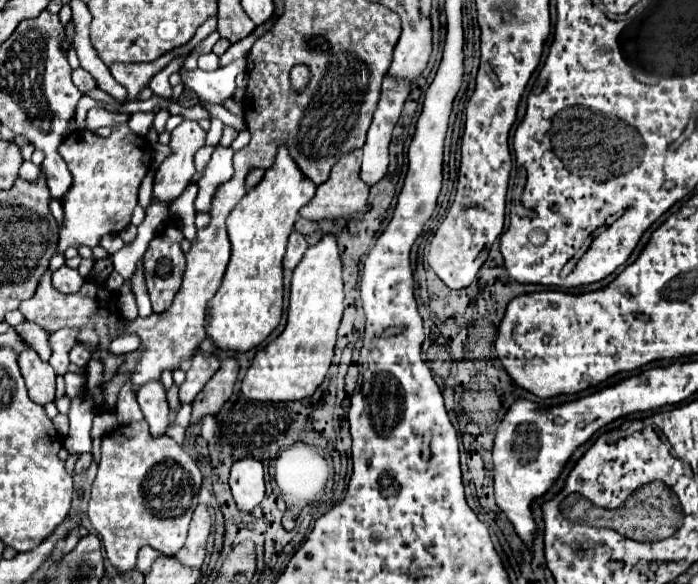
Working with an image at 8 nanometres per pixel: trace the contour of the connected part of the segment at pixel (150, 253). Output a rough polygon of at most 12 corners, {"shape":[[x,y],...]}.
{"shape":[[169,223],[143,257],[155,313],[173,303],[185,271],[183,233]]}

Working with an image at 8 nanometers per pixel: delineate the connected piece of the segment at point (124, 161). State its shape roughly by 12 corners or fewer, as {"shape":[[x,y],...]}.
{"shape":[[127,123],[69,133],[73,175],[57,249],[129,225],[149,141]]}

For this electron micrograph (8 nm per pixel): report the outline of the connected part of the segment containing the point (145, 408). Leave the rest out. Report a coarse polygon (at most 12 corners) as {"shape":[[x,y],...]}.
{"shape":[[161,379],[141,385],[137,401],[151,435],[165,435],[169,405]]}

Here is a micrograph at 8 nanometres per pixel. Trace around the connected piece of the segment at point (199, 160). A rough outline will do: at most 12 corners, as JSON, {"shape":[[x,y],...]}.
{"shape":[[207,145],[195,153],[195,169],[199,173],[209,163],[213,149]]}

